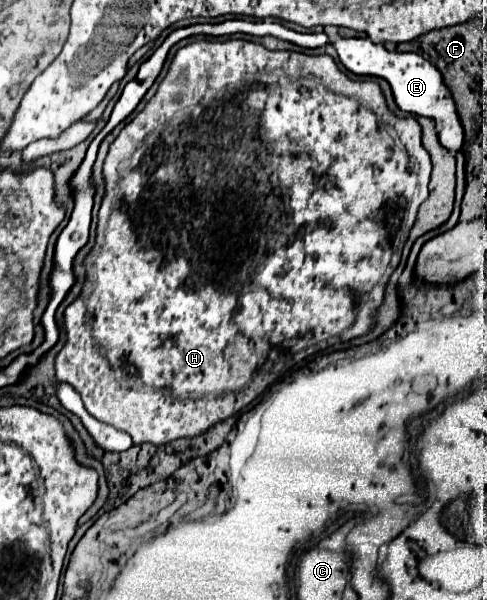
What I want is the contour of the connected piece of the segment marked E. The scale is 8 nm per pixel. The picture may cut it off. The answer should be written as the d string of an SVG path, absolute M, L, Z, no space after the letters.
M350 37L350 39L340 39L340 61L348 71L352 71L356 75L384 77L390 83L394 99L402 111L434 119L440 143L452 155L456 156L457 152L462 149L464 133L456 107L454 107L452 93L444 85L440 71L430 61L426 61L422 55L386 51L384 45L374 43L368 37Z

